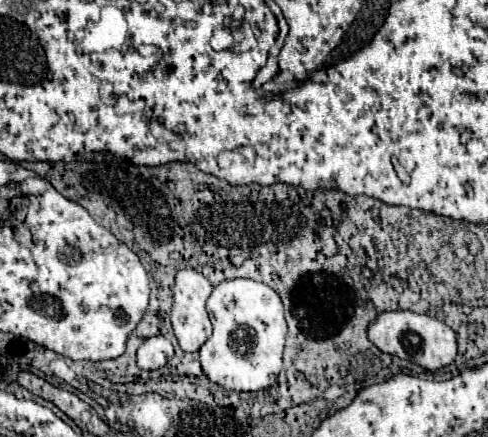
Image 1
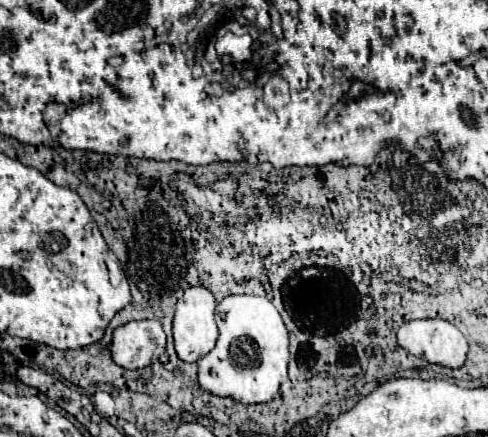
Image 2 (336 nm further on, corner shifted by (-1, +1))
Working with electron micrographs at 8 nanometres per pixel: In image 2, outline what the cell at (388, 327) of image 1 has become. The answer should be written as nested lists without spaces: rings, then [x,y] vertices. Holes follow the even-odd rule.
[[[410,320],[400,326],[398,344],[426,362],[448,368],[460,368],[468,352],[464,334],[446,320]]]

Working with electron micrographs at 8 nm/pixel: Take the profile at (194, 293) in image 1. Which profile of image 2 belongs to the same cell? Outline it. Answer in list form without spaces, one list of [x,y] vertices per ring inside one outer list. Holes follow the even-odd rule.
[[[192,286],[184,292],[184,296],[178,300],[176,304],[176,314],[174,314],[174,346],[176,346],[176,354],[182,362],[196,362],[198,358],[206,356],[216,340],[218,340],[218,328],[214,322],[214,308],[216,308],[216,300],[212,296],[210,290],[206,290],[204,286]]]

